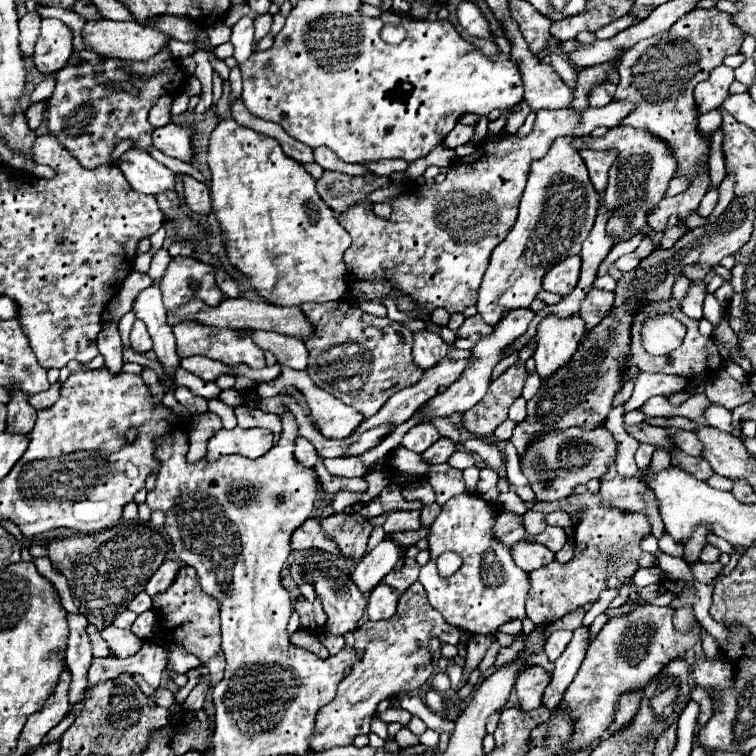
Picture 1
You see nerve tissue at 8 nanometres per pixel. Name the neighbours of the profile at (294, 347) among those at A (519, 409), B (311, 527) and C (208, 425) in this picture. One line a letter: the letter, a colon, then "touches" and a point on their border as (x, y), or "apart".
A: apart
B: apart
C: apart

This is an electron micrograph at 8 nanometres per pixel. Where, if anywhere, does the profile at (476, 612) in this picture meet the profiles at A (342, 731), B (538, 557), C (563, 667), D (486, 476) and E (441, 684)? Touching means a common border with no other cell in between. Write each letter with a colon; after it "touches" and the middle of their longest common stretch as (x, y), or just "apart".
A: touches (435, 608)
B: touches (516, 563)
C: apart
D: touches (484, 499)
E: apart

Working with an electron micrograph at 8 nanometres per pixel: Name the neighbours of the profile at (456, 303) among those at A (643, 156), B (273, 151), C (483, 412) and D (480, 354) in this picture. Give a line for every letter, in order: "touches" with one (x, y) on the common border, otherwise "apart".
A: touches (580, 134)
B: touches (345, 250)
C: apart
D: apart

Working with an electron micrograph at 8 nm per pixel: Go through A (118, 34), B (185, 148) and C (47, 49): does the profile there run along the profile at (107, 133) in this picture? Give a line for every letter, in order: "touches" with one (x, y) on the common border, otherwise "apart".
A: touches (133, 60)
B: touches (152, 137)
C: touches (61, 67)

